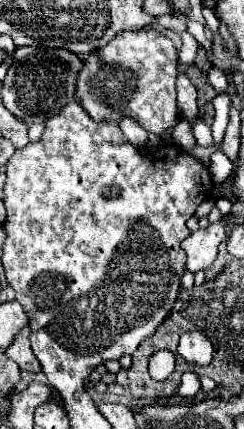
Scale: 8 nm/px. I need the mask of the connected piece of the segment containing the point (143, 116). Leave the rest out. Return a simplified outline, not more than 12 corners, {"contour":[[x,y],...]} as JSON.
{"contour":[[152,27],[84,61],[90,117],[164,137],[180,119],[178,51]]}

